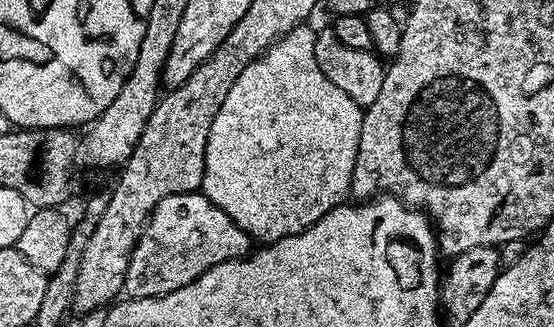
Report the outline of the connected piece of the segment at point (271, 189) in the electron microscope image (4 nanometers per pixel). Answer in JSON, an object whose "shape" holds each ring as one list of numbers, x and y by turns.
{"shape":[[301,23,296,28,285,33,283,37,260,54,258,59,238,75,234,87,230,87,230,95,226,95,226,100,218,109,214,121,210,127,210,135,207,136,206,155,204,156,203,183,201,192,208,197,215,206,230,215,242,227,248,235,255,240,259,239,263,244,272,244,280,238,289,237,292,234,300,234,306,227,312,226,324,214,328,214,334,207,343,204,351,192,354,163,357,161,358,140,362,135,362,119,364,109,342,87,336,87,334,83,318,67,318,59,314,55,314,45,316,43,316,33,308,30,307,24]]}

